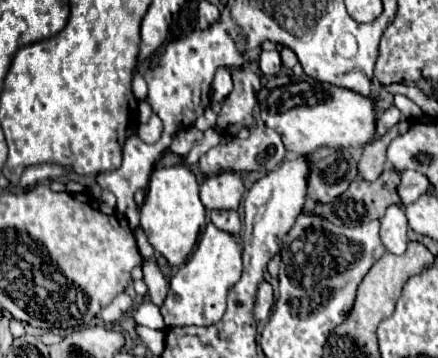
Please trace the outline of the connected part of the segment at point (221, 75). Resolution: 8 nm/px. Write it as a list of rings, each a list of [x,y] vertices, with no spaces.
[[[220,67],[212,81],[212,101],[224,101],[230,95],[230,91],[232,91],[230,71],[226,67]]]

